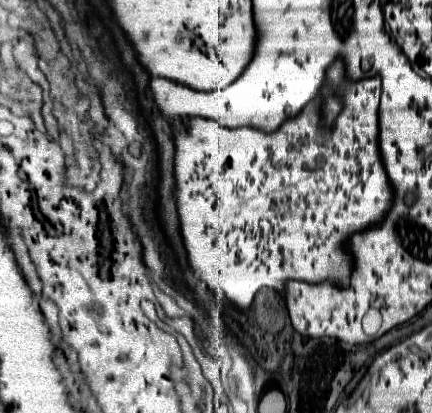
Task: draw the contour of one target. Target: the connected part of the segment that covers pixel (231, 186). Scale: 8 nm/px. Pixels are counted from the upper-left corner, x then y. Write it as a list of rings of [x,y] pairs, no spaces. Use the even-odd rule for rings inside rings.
[[[336,60],[326,74],[328,80],[332,80],[330,88],[344,100],[344,110],[334,126],[334,142],[325,142],[328,133],[318,133],[318,102],[310,102],[296,118],[282,124],[280,130],[274,132],[274,138],[252,128],[220,128],[212,120],[202,118],[190,120],[186,132],[174,132],[176,200],[188,262],[206,284],[224,292],[240,308],[248,308],[256,292],[264,286],[282,294],[286,280],[302,280],[308,284],[330,280],[338,286],[348,286],[352,256],[344,250],[342,242],[346,242],[352,232],[382,220],[386,208],[390,208],[392,188],[378,156],[380,80],[352,82],[338,76],[336,70],[344,70],[340,60]]]

